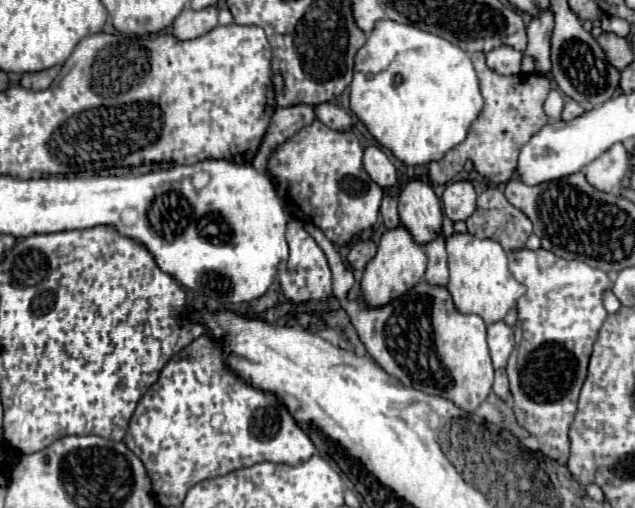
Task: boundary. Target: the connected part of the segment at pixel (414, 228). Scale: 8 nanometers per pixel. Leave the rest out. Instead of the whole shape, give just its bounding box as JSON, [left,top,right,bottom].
[398,181,442,245]

